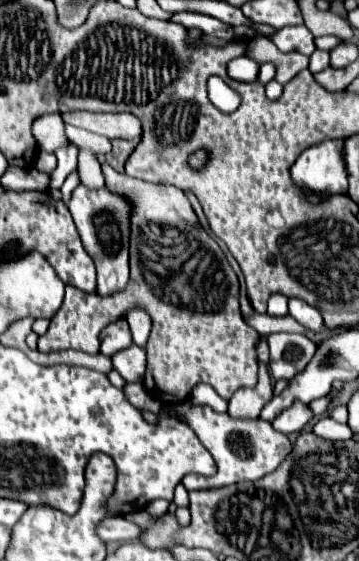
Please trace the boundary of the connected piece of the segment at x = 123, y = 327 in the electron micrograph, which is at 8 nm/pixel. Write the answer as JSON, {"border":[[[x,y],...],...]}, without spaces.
{"border":[[[123,320],[119,322],[113,322],[109,324],[103,332],[101,332],[101,354],[103,356],[113,356],[117,354],[119,350],[125,350],[127,346],[131,346],[131,332],[129,332],[129,326]]]}

